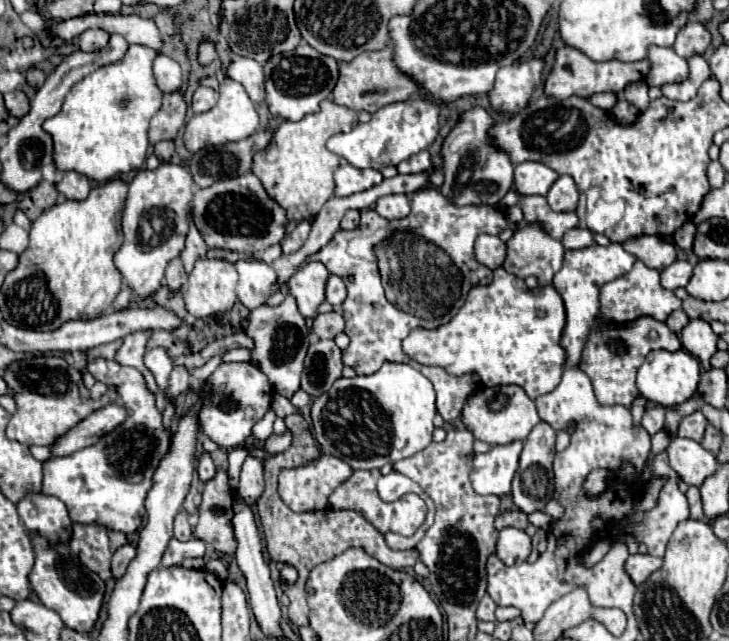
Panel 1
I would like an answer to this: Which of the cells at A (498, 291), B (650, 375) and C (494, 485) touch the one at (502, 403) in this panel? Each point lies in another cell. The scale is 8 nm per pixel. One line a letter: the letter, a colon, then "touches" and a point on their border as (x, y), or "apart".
A: touches (511, 384)
B: apart
C: touches (507, 443)

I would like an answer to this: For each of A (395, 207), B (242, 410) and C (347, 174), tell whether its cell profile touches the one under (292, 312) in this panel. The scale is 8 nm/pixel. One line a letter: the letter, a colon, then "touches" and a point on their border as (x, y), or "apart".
A: apart
B: touches (265, 375)
C: apart

